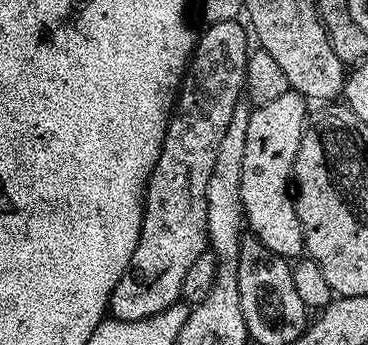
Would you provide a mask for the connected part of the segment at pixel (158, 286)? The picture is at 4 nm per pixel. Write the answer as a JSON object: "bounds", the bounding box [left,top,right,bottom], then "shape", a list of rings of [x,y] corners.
{"bounds":[108,20,252,320],"shape":[[[238,20],[206,24],[203,29],[186,65],[158,161],[146,185],[142,229],[130,269],[112,290],[108,312],[115,320],[148,318],[179,303],[188,269],[208,248],[208,178],[212,178],[216,150],[220,150],[232,110],[244,96],[252,40],[247,25]]]}

